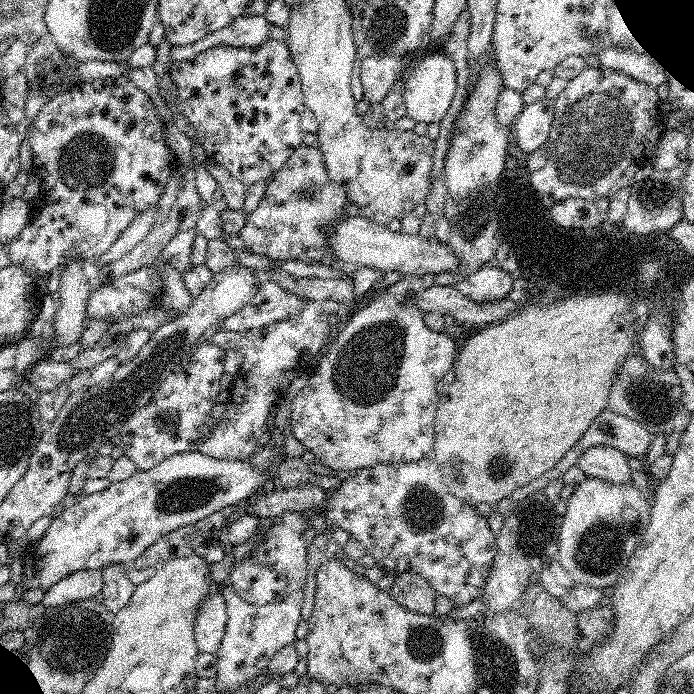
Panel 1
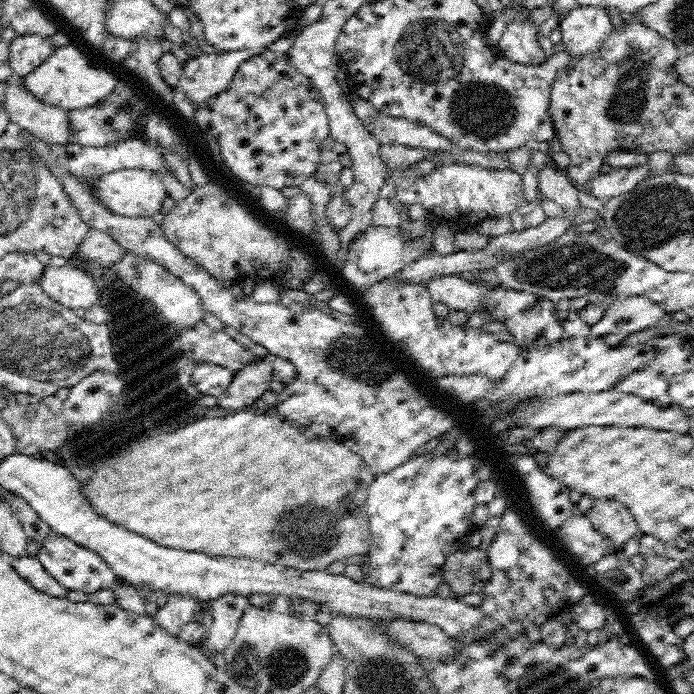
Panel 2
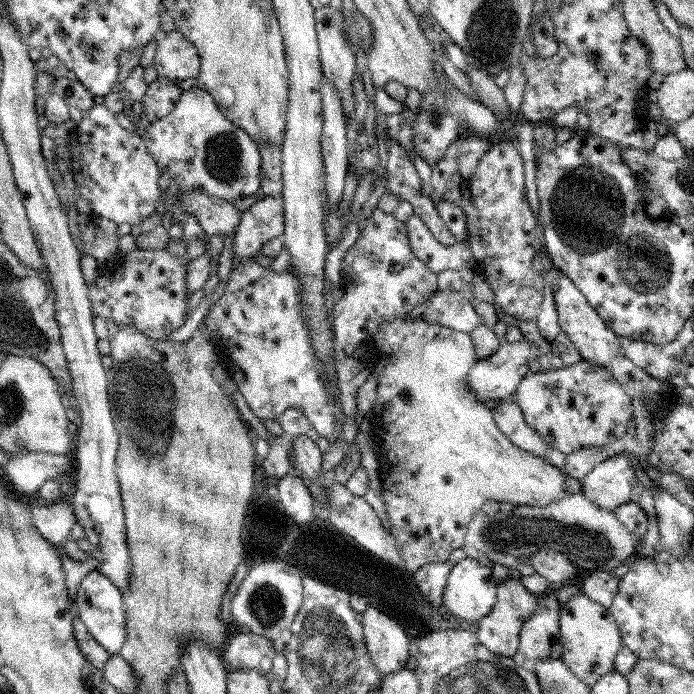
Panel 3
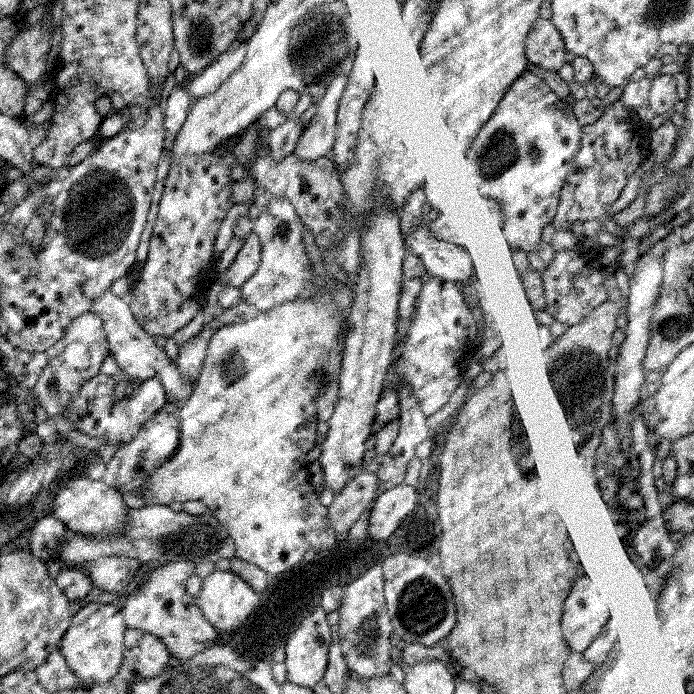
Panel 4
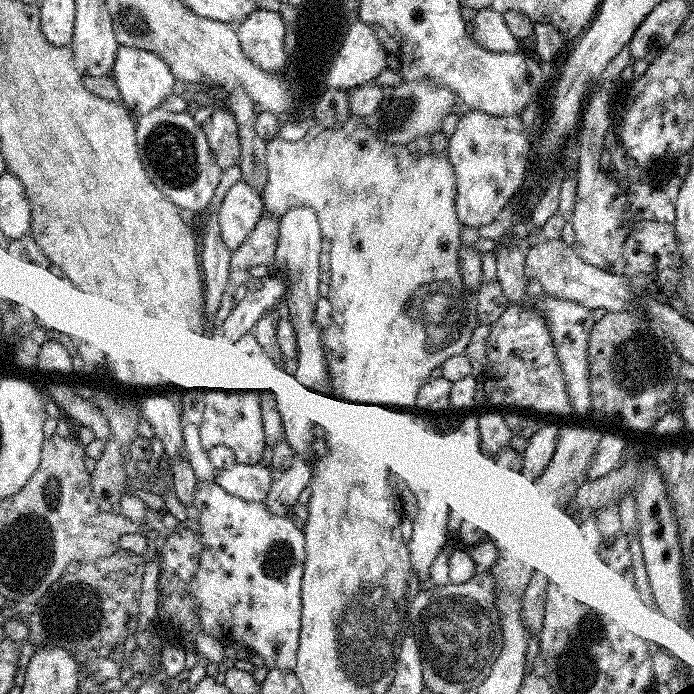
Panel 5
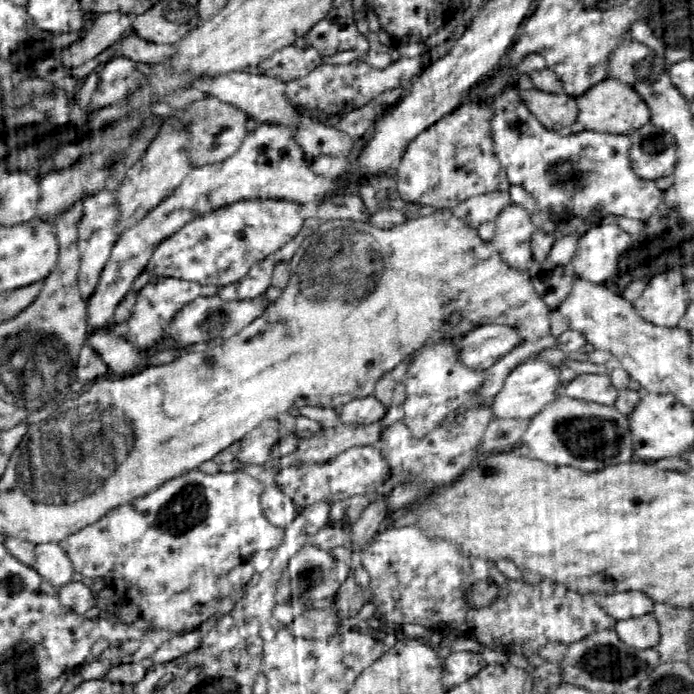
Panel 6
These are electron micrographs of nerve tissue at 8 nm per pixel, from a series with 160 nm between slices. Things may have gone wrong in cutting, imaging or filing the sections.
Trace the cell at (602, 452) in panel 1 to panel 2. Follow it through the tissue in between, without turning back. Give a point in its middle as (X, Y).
(226, 612)

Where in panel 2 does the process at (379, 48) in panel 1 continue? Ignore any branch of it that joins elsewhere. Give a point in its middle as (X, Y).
(106, 122)

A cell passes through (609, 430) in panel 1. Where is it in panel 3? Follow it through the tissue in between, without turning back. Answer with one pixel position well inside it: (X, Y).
(54, 523)

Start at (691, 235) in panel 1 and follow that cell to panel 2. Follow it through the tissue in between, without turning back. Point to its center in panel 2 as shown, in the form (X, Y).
(4, 532)

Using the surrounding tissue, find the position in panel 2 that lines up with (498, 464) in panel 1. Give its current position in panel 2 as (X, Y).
(314, 521)

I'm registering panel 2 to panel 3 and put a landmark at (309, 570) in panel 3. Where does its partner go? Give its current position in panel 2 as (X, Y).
(131, 372)

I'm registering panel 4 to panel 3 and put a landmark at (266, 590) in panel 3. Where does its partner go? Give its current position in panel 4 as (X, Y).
(412, 597)

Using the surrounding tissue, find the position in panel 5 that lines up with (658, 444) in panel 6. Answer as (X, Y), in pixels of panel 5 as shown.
(135, 99)

